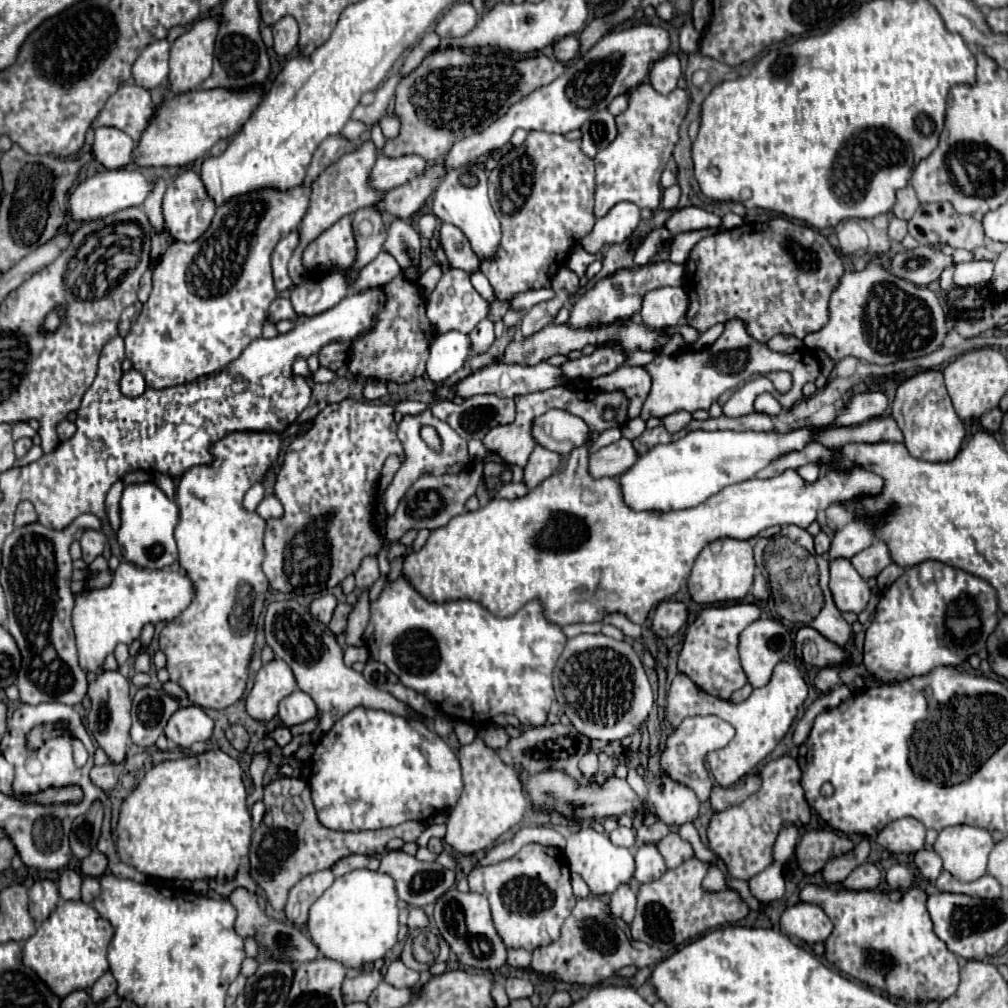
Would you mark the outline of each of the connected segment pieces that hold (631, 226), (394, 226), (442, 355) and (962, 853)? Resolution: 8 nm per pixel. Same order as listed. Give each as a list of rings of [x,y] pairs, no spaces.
[[[618,202],[608,210],[606,216],[596,218],[592,232],[588,232],[580,244],[588,254],[598,254],[604,244],[626,242],[640,220],[640,208],[634,202]]]
[[[396,218],[386,228],[384,250],[390,252],[402,270],[420,266],[420,234],[404,220]]]
[[[446,332],[438,334],[430,346],[430,358],[426,362],[426,374],[432,382],[440,384],[456,374],[472,352],[472,342],[468,334],[462,332]]]
[[[976,826],[944,828],[934,842],[934,852],[942,858],[944,870],[962,882],[978,880],[988,872],[986,866],[992,848],[992,834]]]

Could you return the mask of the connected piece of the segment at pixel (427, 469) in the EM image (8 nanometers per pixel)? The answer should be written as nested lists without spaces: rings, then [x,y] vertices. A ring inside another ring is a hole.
[[[426,410],[424,414],[420,416],[404,416],[404,420],[400,422],[398,426],[398,432],[408,432],[408,450],[406,450],[406,456],[404,456],[404,462],[402,466],[398,468],[398,472],[394,474],[390,486],[384,490],[382,494],[382,502],[384,502],[384,508],[386,508],[386,514],[394,514],[394,510],[398,508],[398,502],[404,498],[406,490],[422,476],[422,474],[452,474],[454,472],[454,466],[456,466],[456,472],[462,472],[470,466],[470,456],[466,452],[466,440],[462,436],[458,436],[448,424],[442,424],[440,420],[434,420],[434,416],[430,414],[430,410]],[[422,426],[432,426],[436,432],[438,432],[438,438],[440,438],[440,450],[432,450],[420,436],[420,428]]]

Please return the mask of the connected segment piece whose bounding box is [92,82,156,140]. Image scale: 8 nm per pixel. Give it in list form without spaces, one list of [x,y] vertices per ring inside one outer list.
[[[134,82],[122,84],[106,102],[92,126],[114,126],[138,140],[150,118],[154,116],[154,102],[150,92]]]

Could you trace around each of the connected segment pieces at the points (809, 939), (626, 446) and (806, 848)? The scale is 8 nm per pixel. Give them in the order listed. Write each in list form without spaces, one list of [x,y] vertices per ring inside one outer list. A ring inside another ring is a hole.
[[[800,902],[792,908],[786,908],[786,912],[780,918],[780,930],[788,936],[796,936],[806,944],[824,942],[834,926],[826,912],[816,904]]]
[[[620,438],[618,442],[604,446],[590,454],[588,472],[592,478],[604,478],[622,476],[634,462],[638,460],[638,454],[632,448],[632,442],[626,438]]]
[[[810,830],[798,842],[798,866],[806,874],[816,874],[830,858],[850,852],[856,844],[834,830]]]

